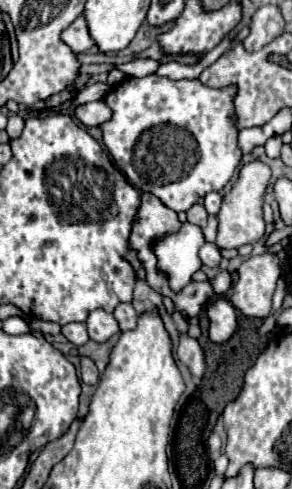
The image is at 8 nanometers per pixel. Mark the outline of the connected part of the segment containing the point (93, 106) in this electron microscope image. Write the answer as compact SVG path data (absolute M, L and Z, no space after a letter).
M94 101L94 103L86 103L78 107L74 115L86 127L100 127L102 123L112 119L112 109L104 101Z

